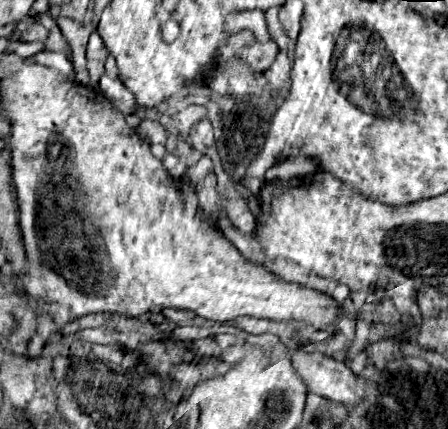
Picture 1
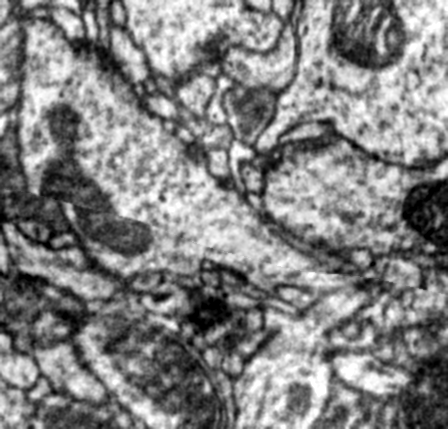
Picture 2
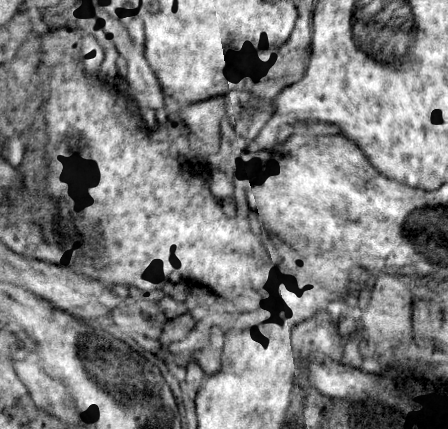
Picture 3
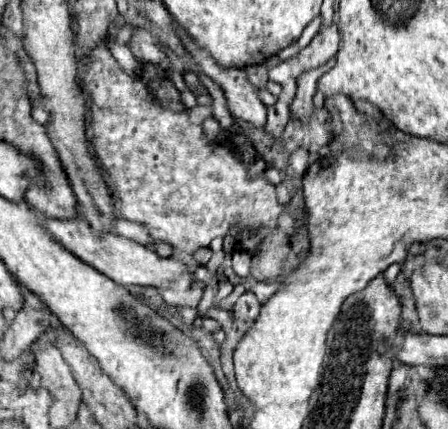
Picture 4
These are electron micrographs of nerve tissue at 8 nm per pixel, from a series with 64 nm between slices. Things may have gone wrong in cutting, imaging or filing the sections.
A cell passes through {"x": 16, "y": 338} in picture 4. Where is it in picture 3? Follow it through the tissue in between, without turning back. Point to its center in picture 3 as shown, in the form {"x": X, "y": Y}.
{"x": 13, "y": 345}

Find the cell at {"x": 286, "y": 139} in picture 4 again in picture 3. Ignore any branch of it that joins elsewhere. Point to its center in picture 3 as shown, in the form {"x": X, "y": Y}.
{"x": 251, "y": 114}

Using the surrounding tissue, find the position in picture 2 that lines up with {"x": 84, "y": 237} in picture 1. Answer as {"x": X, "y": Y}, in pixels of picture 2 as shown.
{"x": 95, "y": 199}

